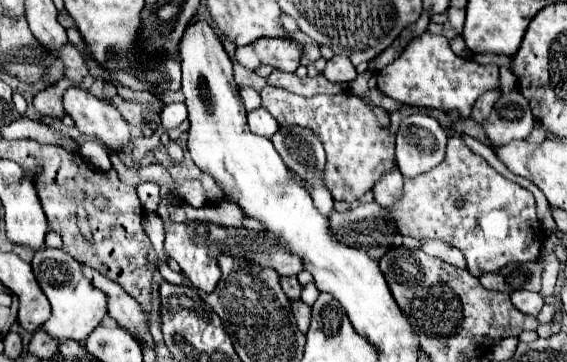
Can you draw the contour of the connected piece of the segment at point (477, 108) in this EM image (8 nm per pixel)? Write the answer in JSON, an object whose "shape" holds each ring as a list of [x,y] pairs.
{"shape":[[[494,89],[494,91],[486,91],[484,95],[480,95],[472,107],[472,115],[470,119],[474,119],[476,123],[484,123],[484,119],[488,119],[490,111],[492,111],[492,105],[496,103],[496,99],[500,97],[500,91]]]}

